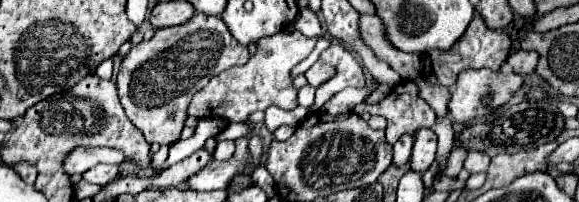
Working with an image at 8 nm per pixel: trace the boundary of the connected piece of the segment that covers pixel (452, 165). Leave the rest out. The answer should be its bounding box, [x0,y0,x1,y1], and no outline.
[446,148,468,178]

